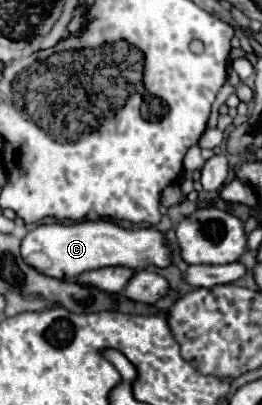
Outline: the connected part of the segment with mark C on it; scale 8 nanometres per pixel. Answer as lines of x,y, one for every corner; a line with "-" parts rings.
108,220
36,226
24,236
20,244
20,254
28,266
58,280
74,280
82,272
106,266
126,266
134,270
144,270
150,264
164,268
172,262
170,248
166,246
164,236
156,228
126,230

